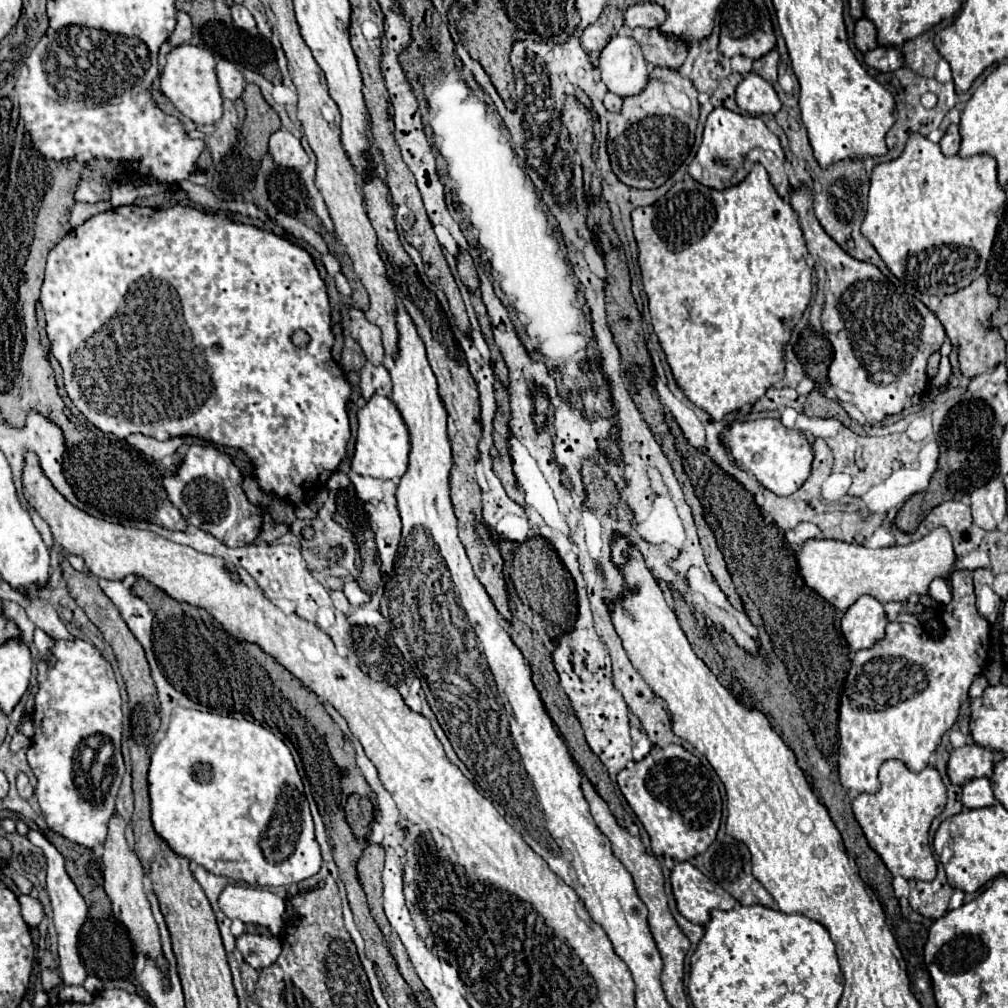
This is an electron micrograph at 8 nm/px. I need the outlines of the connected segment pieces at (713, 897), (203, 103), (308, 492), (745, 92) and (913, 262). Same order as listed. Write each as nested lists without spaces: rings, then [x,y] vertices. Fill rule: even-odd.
[[[689,861],[675,863],[671,869],[671,889],[679,913],[691,923],[705,925],[709,921],[711,909],[721,909],[721,891],[717,885],[713,891],[707,891],[701,883],[707,877]]]
[[[183,43],[173,47],[165,57],[165,67],[159,71],[159,91],[175,105],[175,109],[201,125],[213,125],[223,115],[223,97],[215,75],[215,59],[207,49]]]
[[[137,205],[109,209],[105,213],[89,217],[83,225],[75,227],[49,251],[45,279],[41,287],[41,305],[45,311],[51,353],[63,367],[65,391],[73,405],[83,413],[83,417],[97,429],[113,433],[121,439],[133,433],[143,433],[159,441],[165,441],[167,437],[195,435],[215,445],[237,447],[245,451],[255,463],[253,477],[259,487],[295,505],[309,503],[313,495],[325,487],[327,479],[337,471],[341,459],[345,457],[345,445],[351,437],[347,417],[347,399],[351,387],[341,367],[331,357],[333,333],[325,283],[311,255],[299,245],[277,237],[275,233],[235,223],[221,215],[207,215],[199,209],[185,205],[175,205],[169,209],[151,209]],[[297,329],[303,329],[311,335],[311,343],[303,349],[291,343],[291,333]]]
[[[753,71],[737,87],[737,105],[751,115],[775,115],[781,109],[773,85]]]
[[[911,133],[903,153],[897,159],[873,167],[861,233],[869,239],[887,269],[899,281],[915,287],[919,293],[943,297],[971,285],[971,281],[985,273],[1003,207],[1005,191],[997,183],[997,163],[993,157],[945,157],[937,143],[931,143],[919,133]]]

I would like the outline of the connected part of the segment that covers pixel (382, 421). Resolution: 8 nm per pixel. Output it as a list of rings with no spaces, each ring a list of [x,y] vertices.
[[[373,395],[359,411],[359,431],[355,453],[351,459],[351,469],[359,475],[375,477],[375,479],[399,479],[407,471],[409,463],[409,433],[407,427],[395,407],[395,403],[387,397]]]

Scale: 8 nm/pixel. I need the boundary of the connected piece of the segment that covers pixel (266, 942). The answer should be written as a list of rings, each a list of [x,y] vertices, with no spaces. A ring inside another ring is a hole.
[[[245,933],[237,939],[237,949],[243,955],[245,963],[249,963],[253,969],[261,971],[277,961],[277,957],[281,953],[281,941],[275,937]]]

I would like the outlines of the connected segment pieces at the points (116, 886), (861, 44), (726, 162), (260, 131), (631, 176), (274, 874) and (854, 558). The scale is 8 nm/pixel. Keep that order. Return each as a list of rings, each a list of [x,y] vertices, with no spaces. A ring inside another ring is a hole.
[[[113,813],[111,821],[109,821],[109,833],[107,833],[107,841],[103,843],[103,887],[105,893],[109,895],[111,903],[113,903],[113,915],[125,923],[125,927],[131,933],[131,939],[137,945],[137,951],[143,955],[151,955],[153,959],[157,959],[159,967],[165,969],[165,959],[161,955],[161,943],[159,943],[159,931],[155,925],[155,919],[151,915],[149,909],[149,901],[145,897],[143,891],[143,867],[137,859],[137,855],[131,851],[127,839],[125,839],[125,819],[119,813]]]
[[[861,17],[857,23],[855,23],[855,45],[861,53],[867,53],[869,49],[875,49],[879,47],[877,43],[877,31],[875,31],[875,25]]]
[[[715,107],[707,117],[701,147],[687,169],[689,175],[701,185],[721,191],[739,185],[749,175],[753,163],[761,163],[767,169],[769,179],[779,197],[785,197],[789,193],[791,187],[785,175],[785,151],[781,147],[779,137],[771,133],[759,117],[745,117],[725,107]]]
[[[247,83],[241,99],[247,109],[247,117],[241,129],[241,135],[245,139],[245,151],[251,159],[259,161],[263,155],[267,155],[267,147],[269,147],[267,141],[271,133],[275,133],[281,127],[281,121],[277,113],[263,99],[257,85]]]
[[[655,67],[647,87],[633,97],[623,99],[619,113],[609,113],[607,153],[613,173],[629,187],[655,189],[661,187],[687,159],[699,119],[697,89],[673,69]],[[683,97],[683,103],[681,103]]]
[[[199,703],[183,706],[194,709],[173,709],[169,729],[151,755],[149,797],[155,833],[165,839],[177,855],[195,861],[213,875],[247,885],[277,887],[313,877],[321,867],[321,851],[289,747],[257,721],[219,715]]]
[[[941,527],[905,547],[895,545],[869,549],[831,539],[807,539],[799,549],[795,549],[795,561],[799,561],[799,575],[805,585],[815,589],[827,603],[841,611],[851,607],[861,595],[871,595],[881,603],[907,601],[913,593],[925,595],[935,577],[949,579],[955,559],[951,537],[947,529]]]

